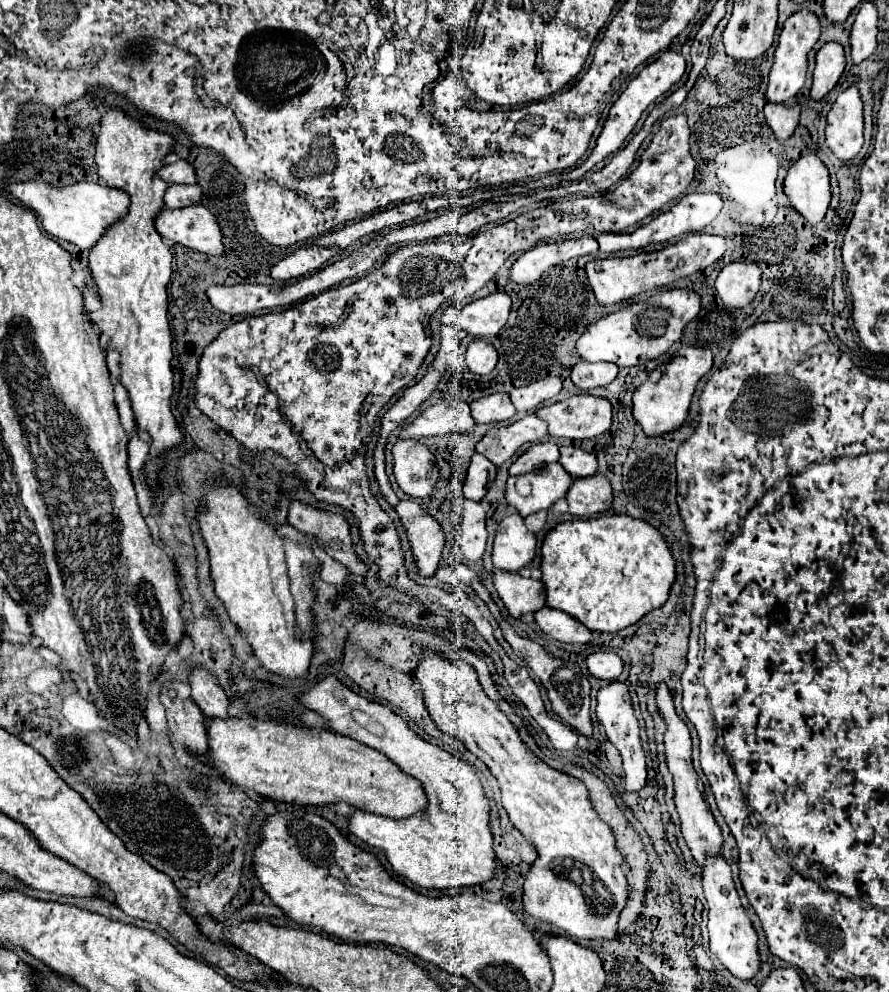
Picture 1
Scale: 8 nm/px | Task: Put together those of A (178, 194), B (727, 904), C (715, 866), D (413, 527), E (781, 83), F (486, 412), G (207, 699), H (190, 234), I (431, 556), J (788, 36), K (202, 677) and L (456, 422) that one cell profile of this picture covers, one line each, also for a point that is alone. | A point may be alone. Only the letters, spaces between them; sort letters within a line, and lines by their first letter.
A
B C
D I
E J
F
G K
H
L

